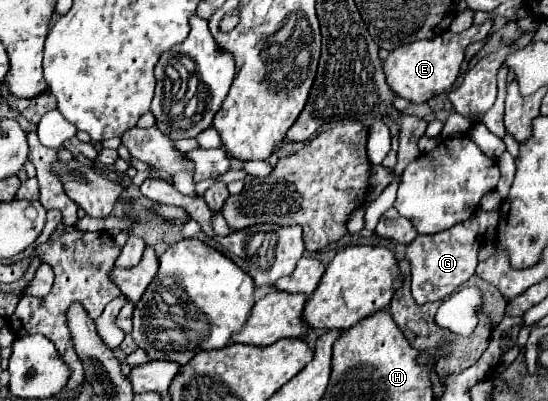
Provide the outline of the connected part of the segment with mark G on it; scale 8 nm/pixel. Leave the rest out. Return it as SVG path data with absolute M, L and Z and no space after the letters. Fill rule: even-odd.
M475 212L471 220L457 224L441 234L417 236L407 244L405 258L411 264L411 292L417 304L427 304L451 296L461 284L465 284L477 266L477 250L483 244L483 234L491 224L497 224L497 212Z

